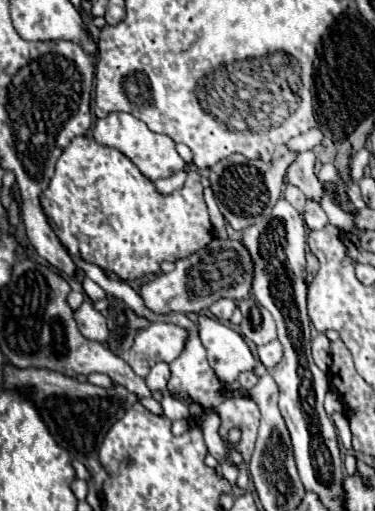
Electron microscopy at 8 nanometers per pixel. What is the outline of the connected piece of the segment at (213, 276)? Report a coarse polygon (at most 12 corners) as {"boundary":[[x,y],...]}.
{"boundary":[[215,238],[139,294],[157,314],[199,314],[251,292],[243,242]]}

